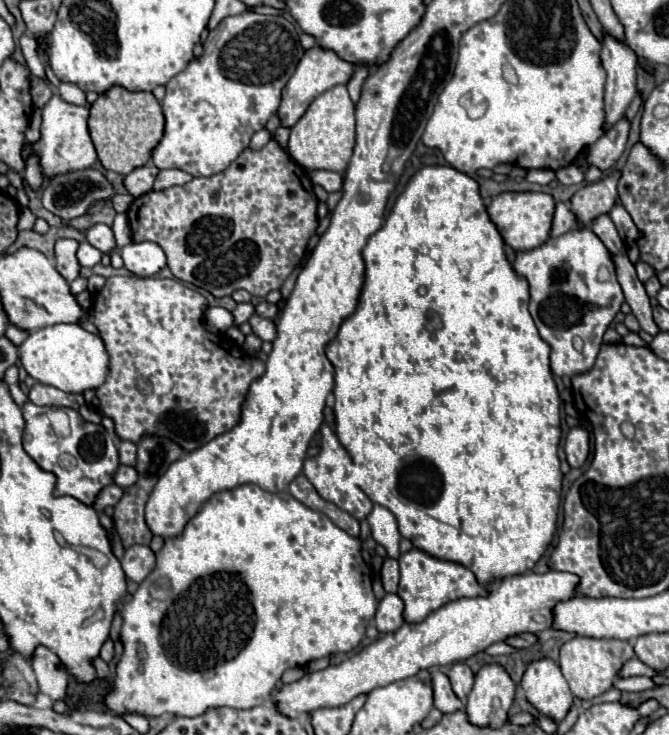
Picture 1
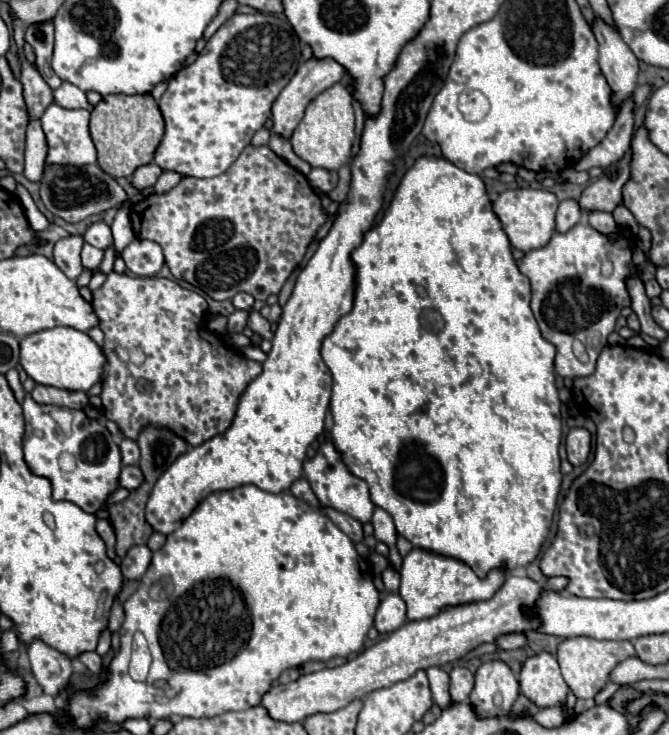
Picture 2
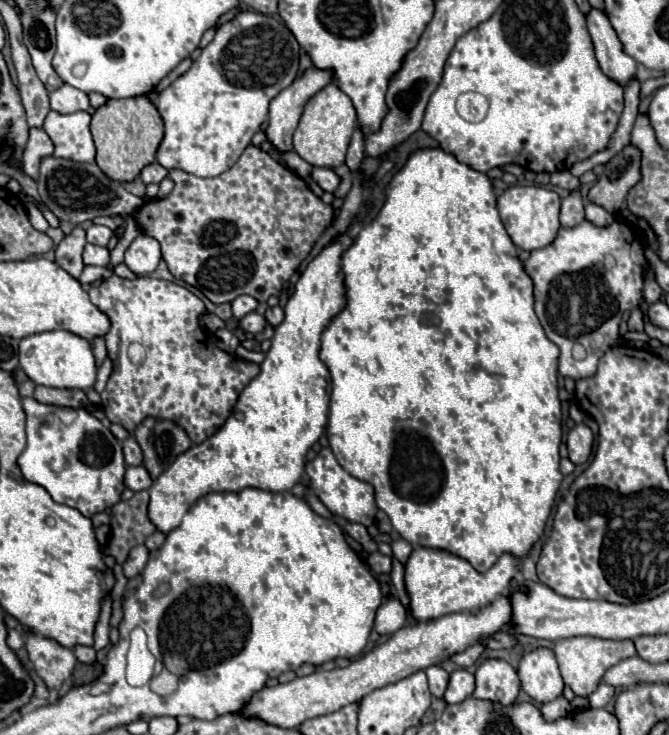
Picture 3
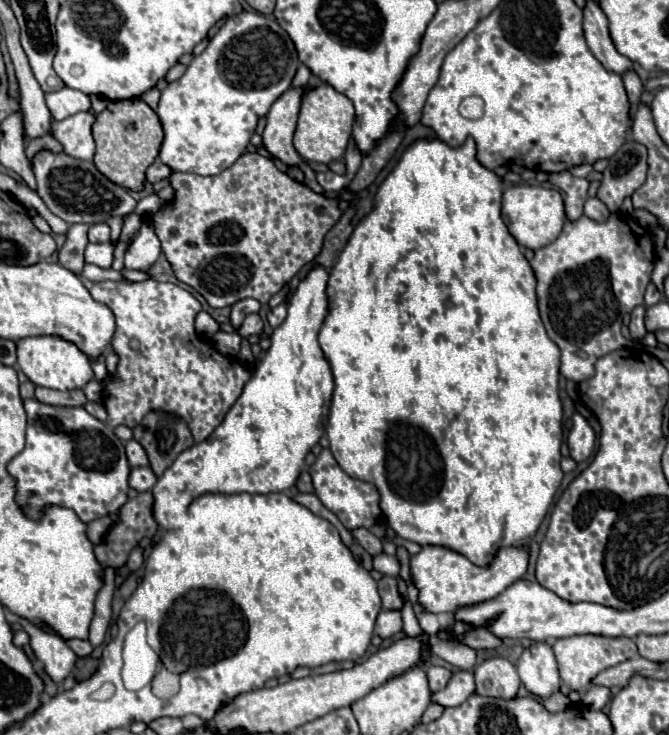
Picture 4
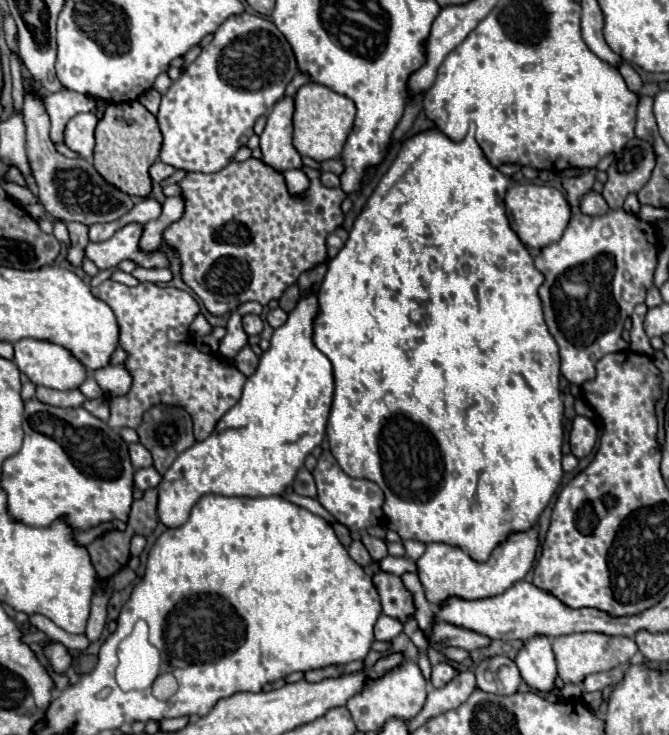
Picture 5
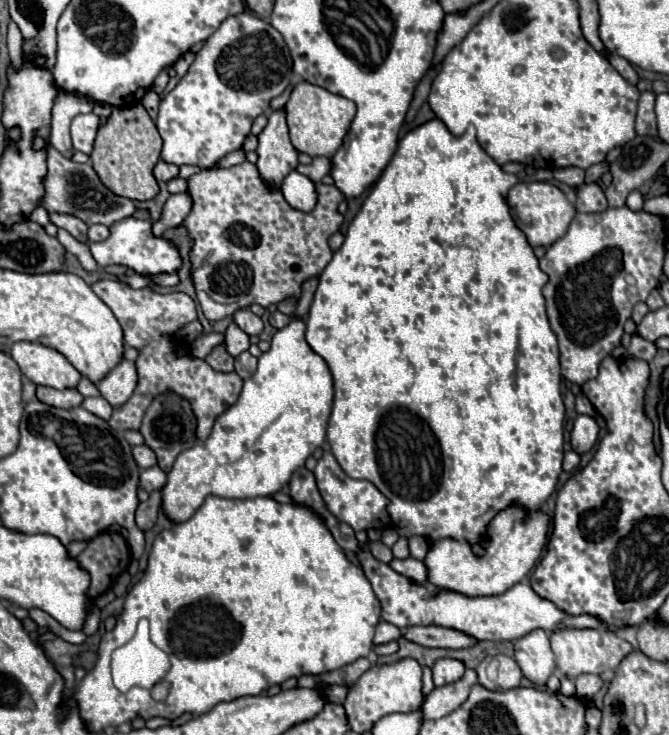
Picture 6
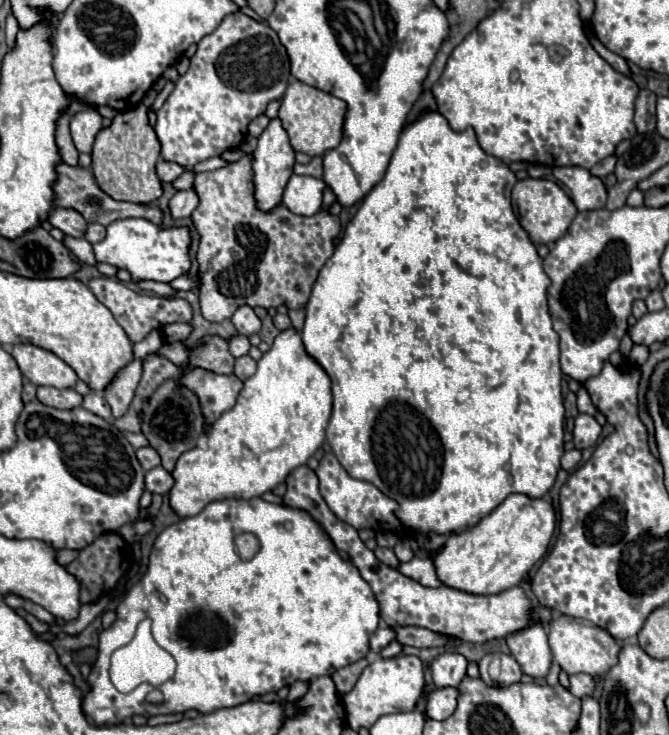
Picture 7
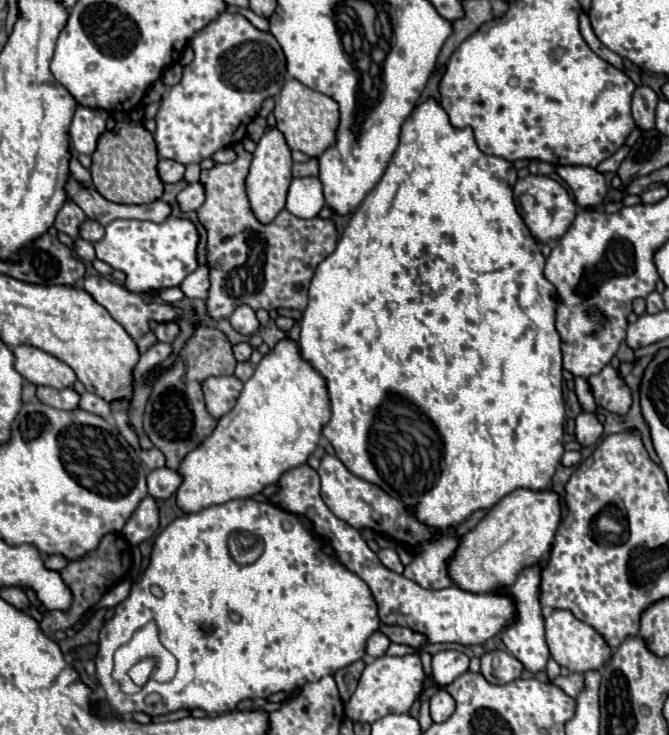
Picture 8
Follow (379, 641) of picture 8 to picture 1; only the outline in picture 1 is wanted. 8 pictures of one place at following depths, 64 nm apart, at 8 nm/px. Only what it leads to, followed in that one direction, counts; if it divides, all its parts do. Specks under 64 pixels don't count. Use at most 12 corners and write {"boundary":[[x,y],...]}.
{"boundary":[[398,594],[380,600],[374,624],[382,634],[404,624],[404,602]]}

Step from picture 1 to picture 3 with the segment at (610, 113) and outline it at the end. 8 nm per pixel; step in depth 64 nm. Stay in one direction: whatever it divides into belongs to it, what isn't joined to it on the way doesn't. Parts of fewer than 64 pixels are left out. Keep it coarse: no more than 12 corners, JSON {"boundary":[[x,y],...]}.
{"boundary":[[592,8],[586,24],[602,72],[624,86],[636,60],[602,10]]}

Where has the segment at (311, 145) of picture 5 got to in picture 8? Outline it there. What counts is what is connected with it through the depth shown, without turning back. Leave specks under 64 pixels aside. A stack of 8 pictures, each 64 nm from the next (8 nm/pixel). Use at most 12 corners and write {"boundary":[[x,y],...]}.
{"boundary":[[288,80],[274,104],[290,150],[334,144],[338,104]]}

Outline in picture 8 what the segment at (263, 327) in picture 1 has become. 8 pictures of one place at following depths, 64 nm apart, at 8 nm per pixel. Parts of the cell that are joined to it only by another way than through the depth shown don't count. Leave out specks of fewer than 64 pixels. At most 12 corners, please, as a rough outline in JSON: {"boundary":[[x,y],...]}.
{"boundary":[[238,306],[228,320],[236,332],[252,334],[260,326],[254,310]]}

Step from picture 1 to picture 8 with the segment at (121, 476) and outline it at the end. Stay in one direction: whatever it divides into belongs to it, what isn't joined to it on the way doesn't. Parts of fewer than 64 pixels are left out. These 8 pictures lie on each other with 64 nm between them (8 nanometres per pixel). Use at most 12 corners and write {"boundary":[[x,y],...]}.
{"boundary":[[170,468],[148,474],[148,494],[168,500],[182,484]]}

